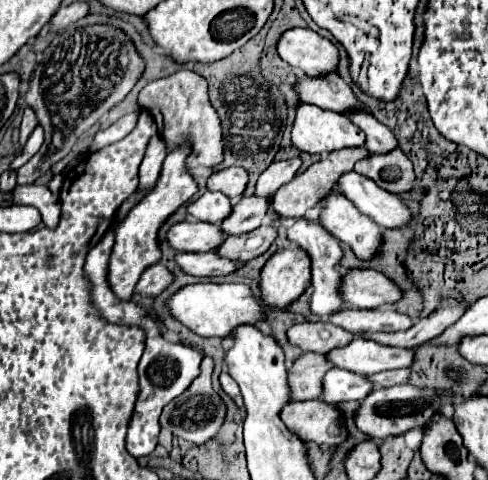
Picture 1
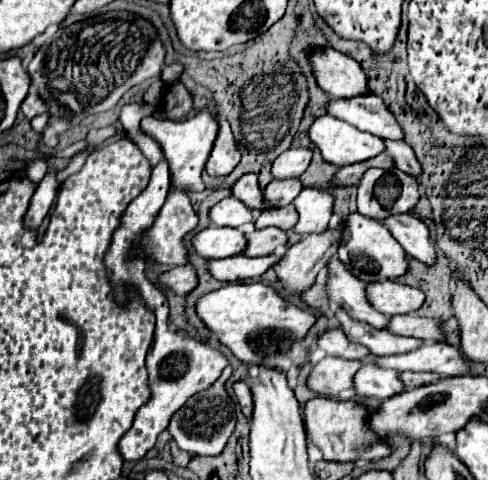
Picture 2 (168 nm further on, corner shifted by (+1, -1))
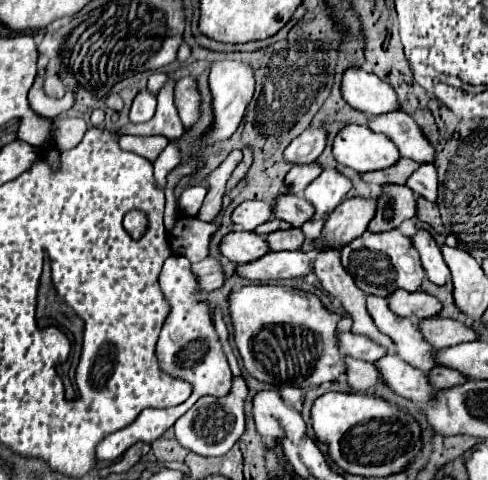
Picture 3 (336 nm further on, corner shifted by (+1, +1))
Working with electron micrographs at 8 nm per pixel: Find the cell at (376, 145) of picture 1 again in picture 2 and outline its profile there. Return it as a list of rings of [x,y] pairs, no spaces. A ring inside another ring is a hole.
[[[384,140],[386,144],[386,152],[394,158],[396,162],[396,168],[400,168],[404,174],[410,174],[414,178],[420,178],[422,174],[422,166],[414,154],[414,150],[404,142],[404,140]]]

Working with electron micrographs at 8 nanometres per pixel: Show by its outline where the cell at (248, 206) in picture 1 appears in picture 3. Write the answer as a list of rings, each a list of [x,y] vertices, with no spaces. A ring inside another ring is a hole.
[[[304,164],[304,166],[292,166],[292,170],[286,174],[284,182],[290,190],[290,194],[298,194],[302,192],[318,174],[322,172],[322,168],[318,164]]]

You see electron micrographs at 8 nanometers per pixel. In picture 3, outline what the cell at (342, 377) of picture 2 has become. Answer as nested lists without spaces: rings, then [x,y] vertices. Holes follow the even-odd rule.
[[[344,356],[344,362],[348,366],[348,370],[344,372],[344,378],[354,392],[362,392],[378,382],[378,372],[376,372],[372,362],[356,360],[350,356]]]

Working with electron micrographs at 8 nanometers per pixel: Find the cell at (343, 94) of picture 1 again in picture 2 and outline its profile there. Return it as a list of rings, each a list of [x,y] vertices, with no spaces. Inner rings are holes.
[[[374,94],[356,96],[352,100],[332,100],[328,104],[328,114],[384,140],[404,138],[404,132],[394,114],[388,110],[384,100]]]

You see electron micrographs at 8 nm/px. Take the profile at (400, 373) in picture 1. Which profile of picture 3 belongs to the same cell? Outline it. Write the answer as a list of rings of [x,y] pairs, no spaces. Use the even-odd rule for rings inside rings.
[[[434,366],[428,372],[428,382],[436,390],[440,390],[440,388],[452,388],[452,386],[464,384],[466,378],[460,372],[456,372],[456,370],[450,370],[450,368],[444,368],[444,366]]]

